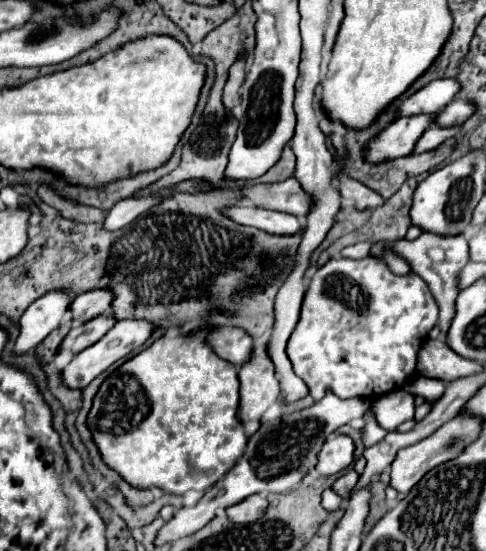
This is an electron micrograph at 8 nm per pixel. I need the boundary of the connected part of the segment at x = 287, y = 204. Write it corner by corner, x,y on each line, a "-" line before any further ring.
294,176
288,180
282,180
282,182
274,182
274,184
242,186
240,196
252,206
292,214
300,220
300,224
306,222
306,216
310,214
310,210
314,206
314,200
300,186
300,182
294,180

